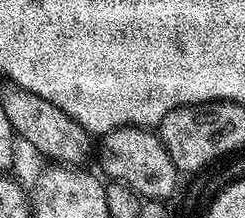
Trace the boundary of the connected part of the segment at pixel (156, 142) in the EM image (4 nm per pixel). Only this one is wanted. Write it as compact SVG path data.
M122 127L102 136L101 143L104 151L102 174L108 180L125 184L144 200L169 200L181 179L181 173L173 165L165 145L154 130L146 127Z

